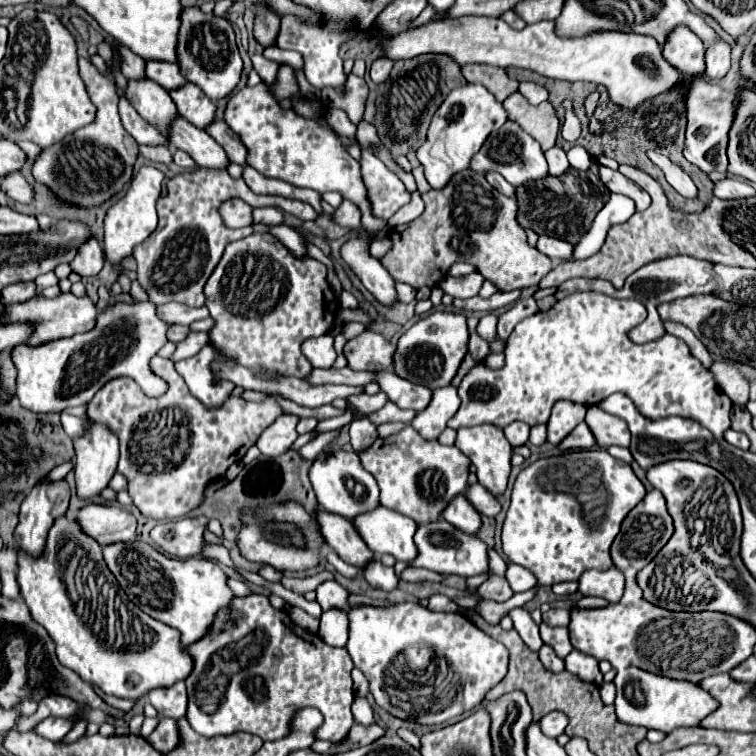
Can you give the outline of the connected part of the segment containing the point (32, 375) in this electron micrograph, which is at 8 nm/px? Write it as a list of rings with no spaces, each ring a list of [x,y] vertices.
[[[110,303],[100,311],[96,329],[88,333],[50,341],[38,347],[18,345],[12,349],[12,363],[18,371],[16,397],[22,407],[34,413],[60,413],[68,407],[86,405],[96,391],[116,377],[132,377],[150,397],[160,397],[168,391],[168,383],[156,377],[150,369],[150,359],[168,341],[166,333],[172,323],[156,315],[156,305],[144,303]]]

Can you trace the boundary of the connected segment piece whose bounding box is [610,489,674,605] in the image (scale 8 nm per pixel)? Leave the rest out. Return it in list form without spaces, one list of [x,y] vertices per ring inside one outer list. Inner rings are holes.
[[[658,489],[648,491],[646,497],[622,521],[620,533],[616,535],[616,539],[612,543],[612,549],[610,549],[614,565],[626,577],[626,591],[624,591],[620,603],[632,605],[632,603],[642,599],[642,589],[636,587],[636,575],[658,555],[658,551],[664,547],[664,543],[668,543],[672,533],[674,533],[674,521],[668,513],[668,509],[666,509],[666,501],[664,501],[662,493]]]

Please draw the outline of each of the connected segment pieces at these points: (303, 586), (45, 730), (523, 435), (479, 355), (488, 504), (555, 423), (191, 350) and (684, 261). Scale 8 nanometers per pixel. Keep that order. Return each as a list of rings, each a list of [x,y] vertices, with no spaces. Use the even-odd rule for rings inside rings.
[[[322,571],[322,573],[318,573],[318,575],[304,577],[304,579],[300,579],[300,577],[284,577],[282,585],[284,585],[286,589],[290,589],[290,591],[298,593],[298,595],[304,595],[304,593],[308,593],[308,591],[316,589],[322,581],[332,579],[332,577],[334,577],[334,575],[332,575],[330,571]]]
[[[48,717],[48,719],[40,721],[32,731],[34,731],[34,733],[40,733],[40,737],[44,737],[44,739],[48,739],[48,741],[60,741],[72,727],[74,727],[74,721]]]
[[[514,421],[512,425],[506,425],[504,427],[504,433],[506,433],[506,439],[512,443],[512,445],[524,445],[528,441],[528,425],[520,423],[520,421]]]
[[[470,315],[468,319],[468,333],[470,333],[470,339],[468,339],[468,353],[466,353],[466,357],[464,357],[464,363],[460,365],[460,369],[458,369],[458,373],[456,373],[456,377],[453,378],[450,385],[454,387],[458,387],[458,383],[460,383],[460,379],[476,365],[476,363],[480,363],[490,351],[488,351],[488,345],[484,343],[484,339],[480,339],[478,337],[478,333],[476,333],[476,325],[478,325],[478,317],[474,317],[474,315]]]
[[[474,483],[474,485],[468,485],[466,493],[468,501],[474,505],[474,509],[480,513],[480,515],[486,515],[486,517],[494,517],[498,515],[500,511],[500,503],[494,495],[488,493],[488,489],[484,489],[480,483]]]
[[[556,401],[550,419],[546,423],[546,435],[552,445],[558,445],[578,423],[584,421],[586,405],[576,405],[572,401]]]
[[[191,331],[182,343],[178,343],[172,359],[180,361],[180,359],[186,359],[186,357],[192,357],[206,344],[208,344],[208,334],[206,332]]]
[[[678,255],[678,257],[666,257],[654,263],[648,263],[644,267],[640,267],[638,271],[634,271],[622,289],[616,289],[610,281],[606,279],[570,279],[566,283],[562,283],[558,287],[558,293],[576,293],[576,291],[600,291],[612,297],[622,297],[622,299],[638,299],[646,305],[648,311],[648,319],[644,325],[636,327],[636,335],[642,327],[652,325],[652,321],[656,323],[656,307],[664,301],[672,301],[672,299],[684,299],[684,297],[692,297],[692,295],[700,295],[700,293],[720,293],[730,289],[734,283],[742,281],[746,275],[744,269],[730,269],[730,267],[722,267],[722,265],[714,265],[702,259],[694,259],[688,255]]]

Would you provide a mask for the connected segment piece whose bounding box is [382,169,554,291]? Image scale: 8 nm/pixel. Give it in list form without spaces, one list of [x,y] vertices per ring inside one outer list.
[[[470,169],[460,171],[444,189],[432,189],[422,199],[426,203],[424,213],[390,233],[394,245],[382,257],[382,265],[392,273],[394,281],[408,283],[414,289],[436,287],[452,263],[464,261],[474,265],[498,291],[512,291],[536,287],[552,271],[552,259],[528,245],[526,233],[516,221],[516,199],[494,191],[484,175]]]

